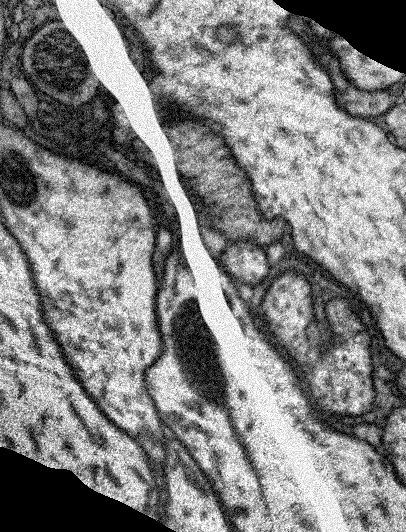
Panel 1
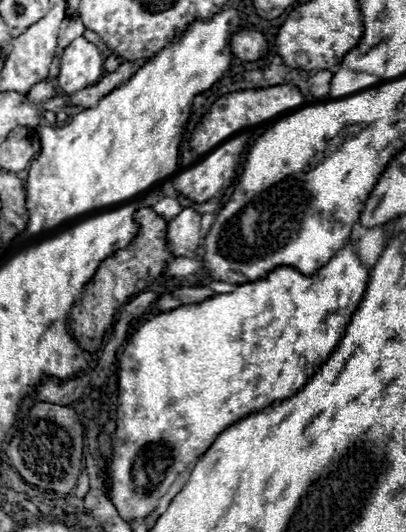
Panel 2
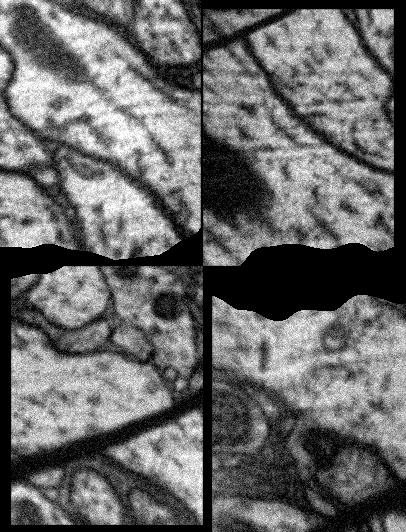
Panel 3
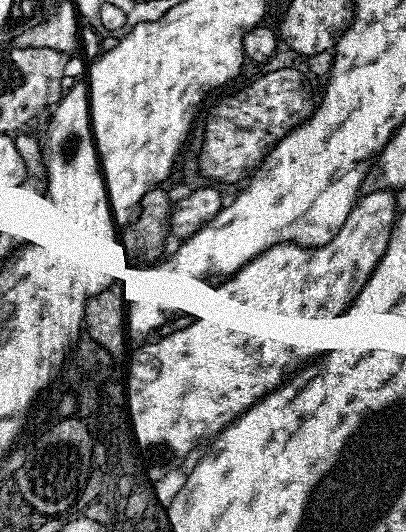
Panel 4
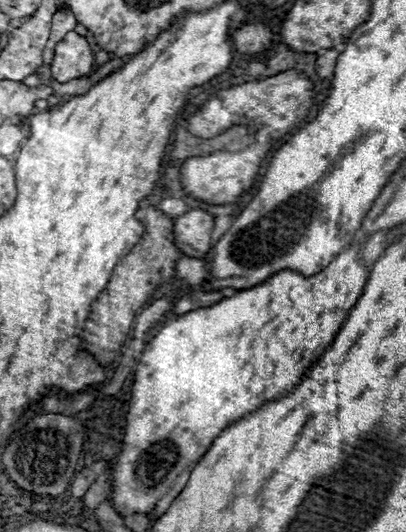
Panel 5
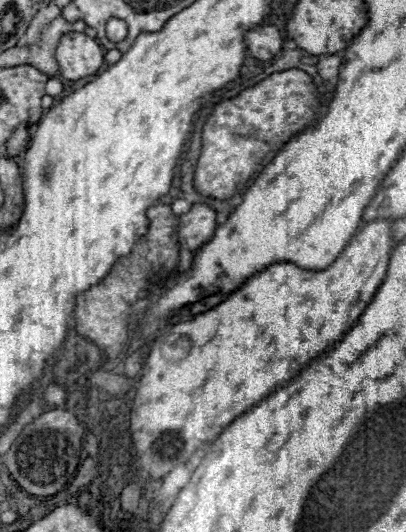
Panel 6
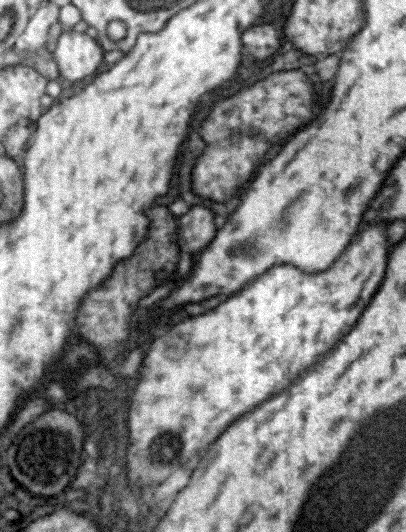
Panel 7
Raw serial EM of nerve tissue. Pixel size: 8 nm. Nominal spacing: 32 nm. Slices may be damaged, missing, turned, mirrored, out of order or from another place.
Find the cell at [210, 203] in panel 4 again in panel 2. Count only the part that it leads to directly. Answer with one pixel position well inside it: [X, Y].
[184, 230]

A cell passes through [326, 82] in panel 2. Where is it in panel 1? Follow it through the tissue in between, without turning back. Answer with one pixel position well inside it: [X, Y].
[366, 432]

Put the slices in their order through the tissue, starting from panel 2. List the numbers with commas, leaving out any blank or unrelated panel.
2, 5, 1, 3, 7, 6, 4

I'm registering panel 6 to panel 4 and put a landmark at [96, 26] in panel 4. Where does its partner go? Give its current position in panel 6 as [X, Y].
[101, 38]

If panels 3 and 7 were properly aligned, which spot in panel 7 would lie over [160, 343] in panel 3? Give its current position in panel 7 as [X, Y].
[19, 108]

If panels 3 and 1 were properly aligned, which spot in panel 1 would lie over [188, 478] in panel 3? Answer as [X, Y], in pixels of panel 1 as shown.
[388, 304]

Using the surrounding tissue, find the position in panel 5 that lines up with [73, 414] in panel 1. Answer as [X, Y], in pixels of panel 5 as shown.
[367, 329]

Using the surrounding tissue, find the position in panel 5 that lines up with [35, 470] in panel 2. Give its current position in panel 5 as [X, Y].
[29, 475]

